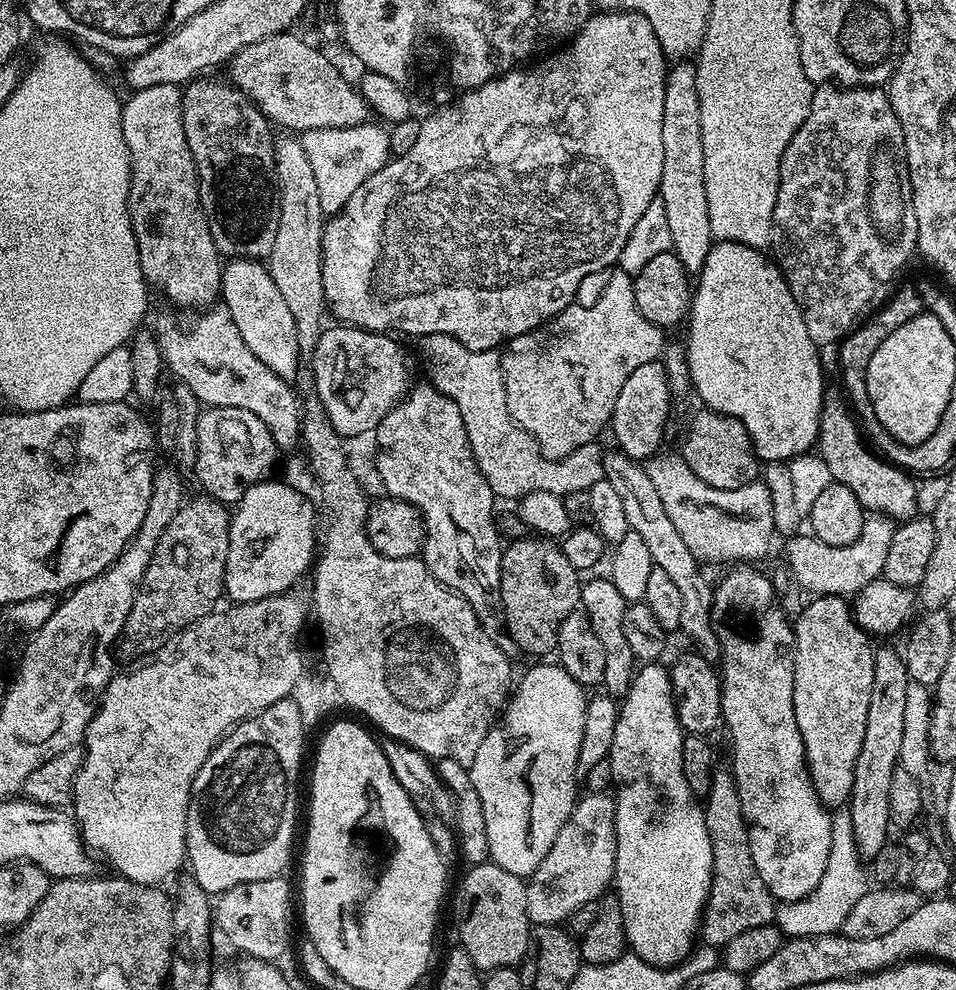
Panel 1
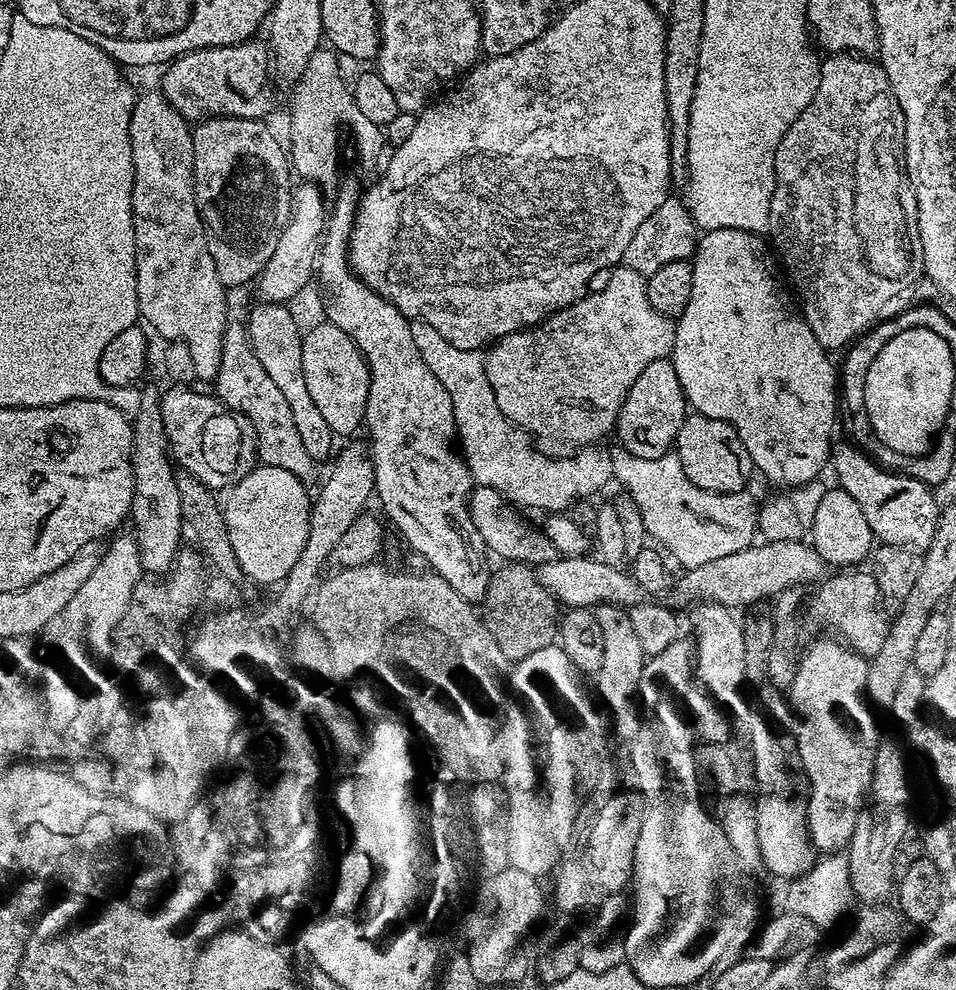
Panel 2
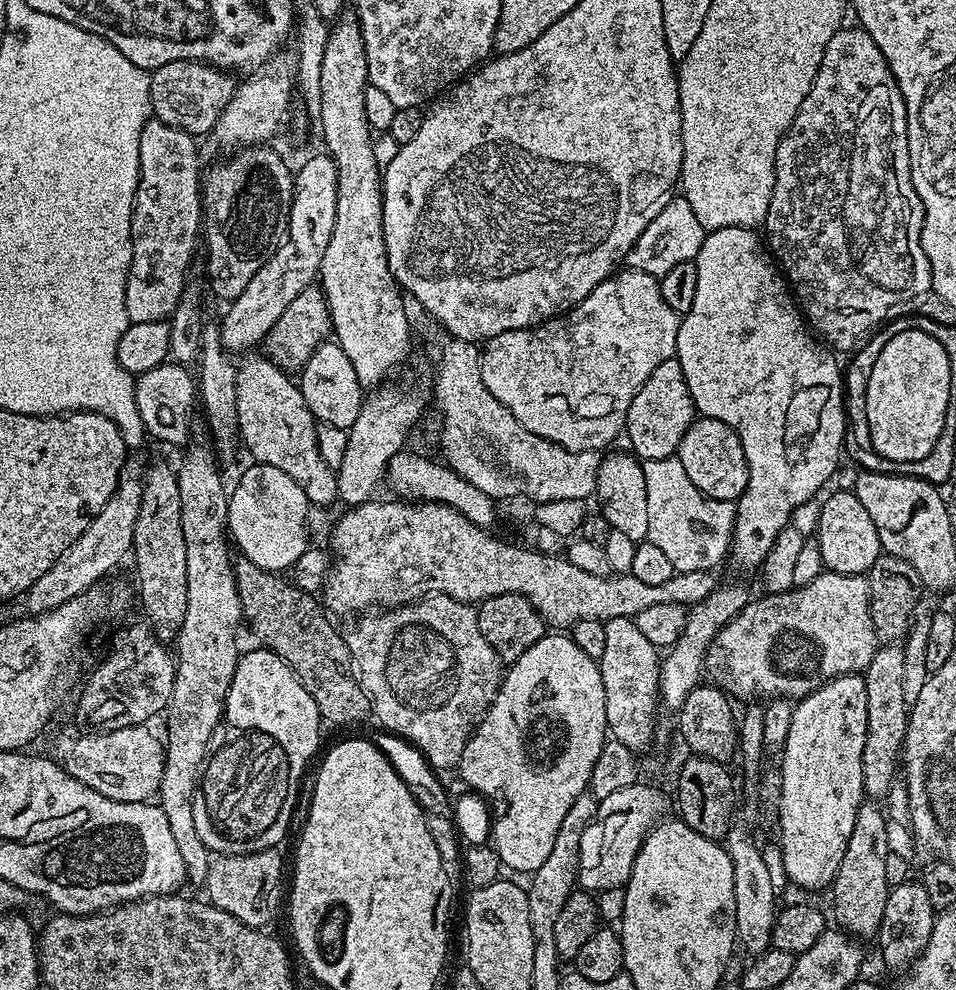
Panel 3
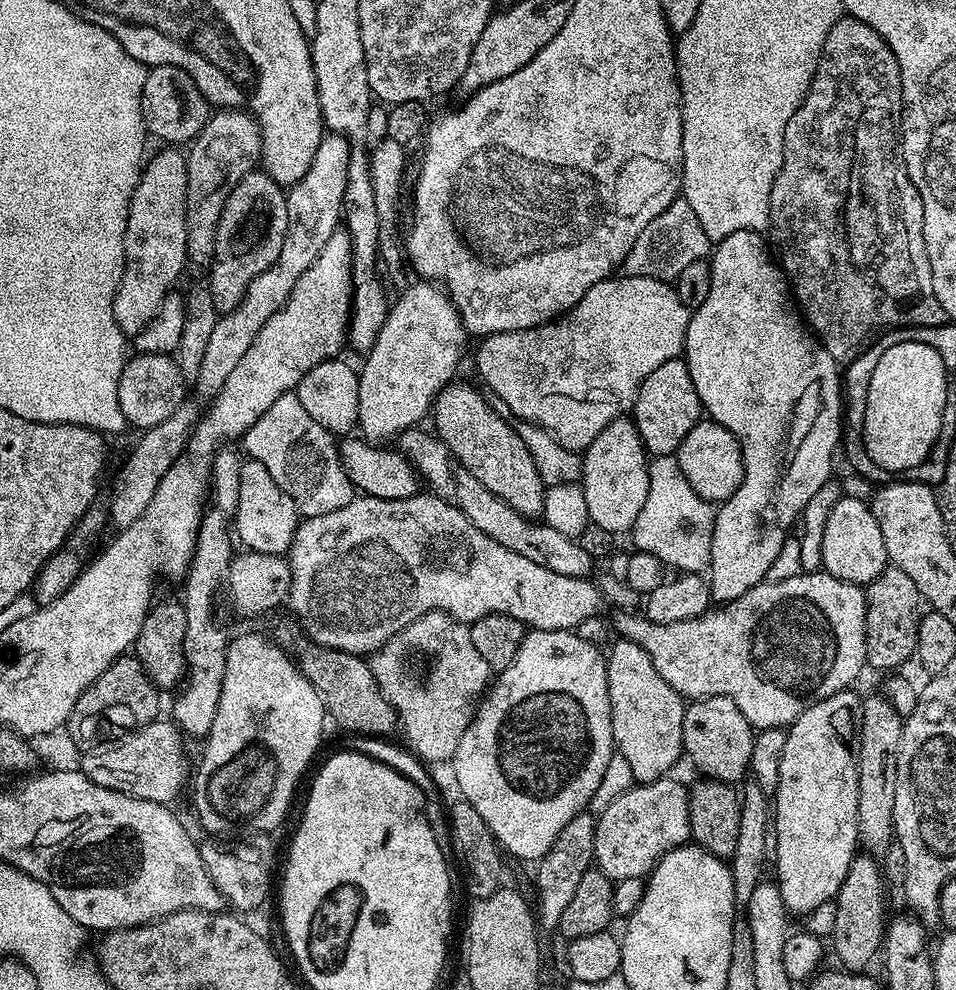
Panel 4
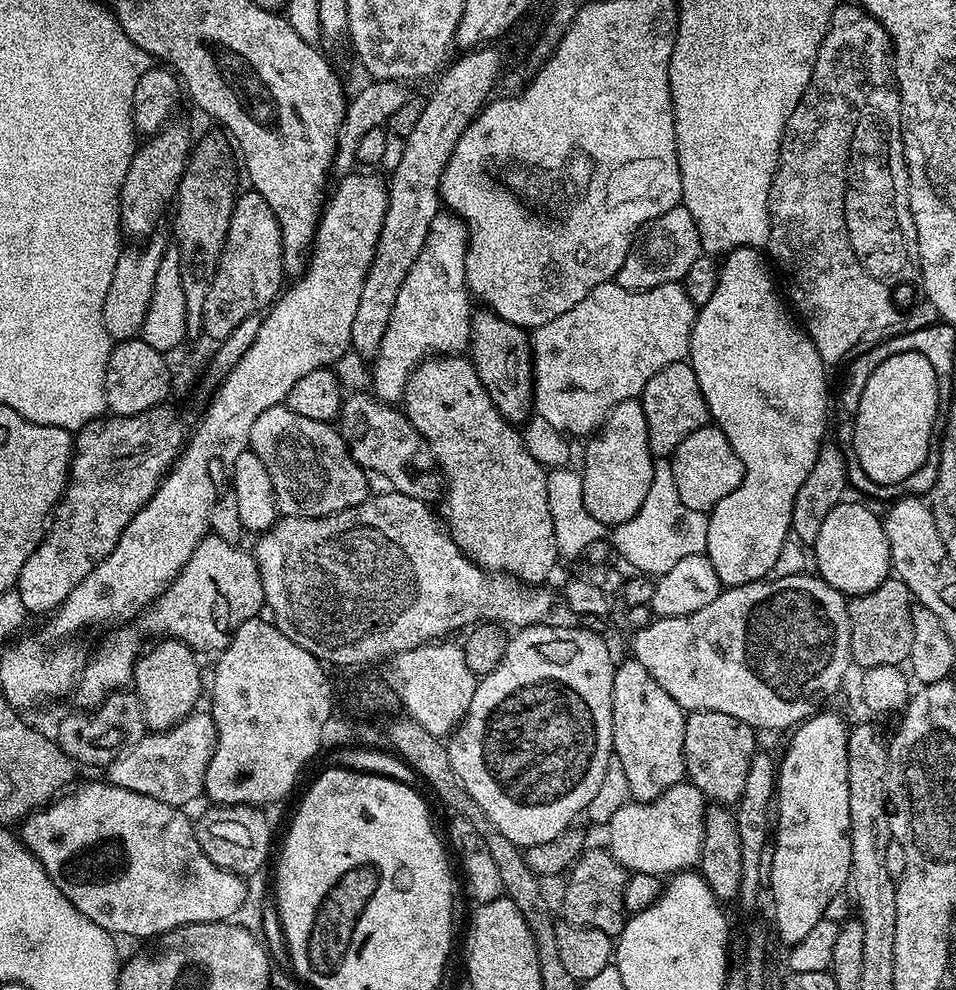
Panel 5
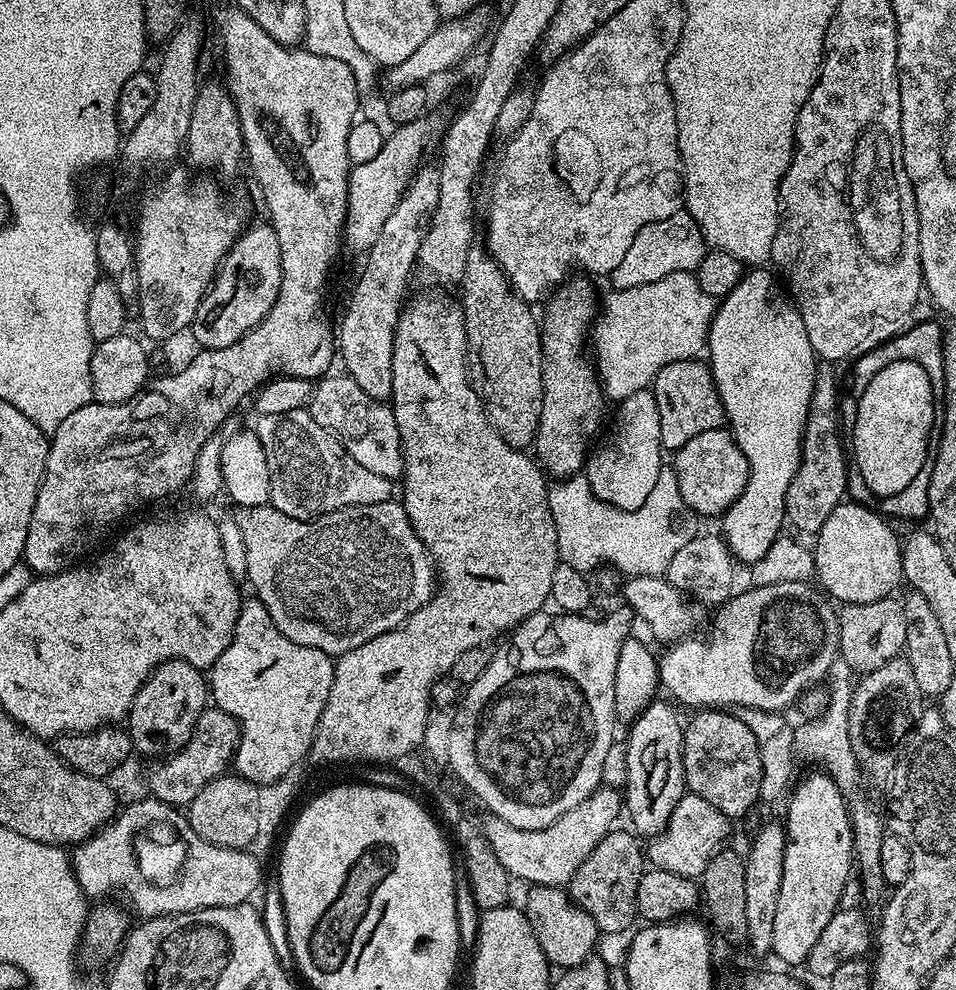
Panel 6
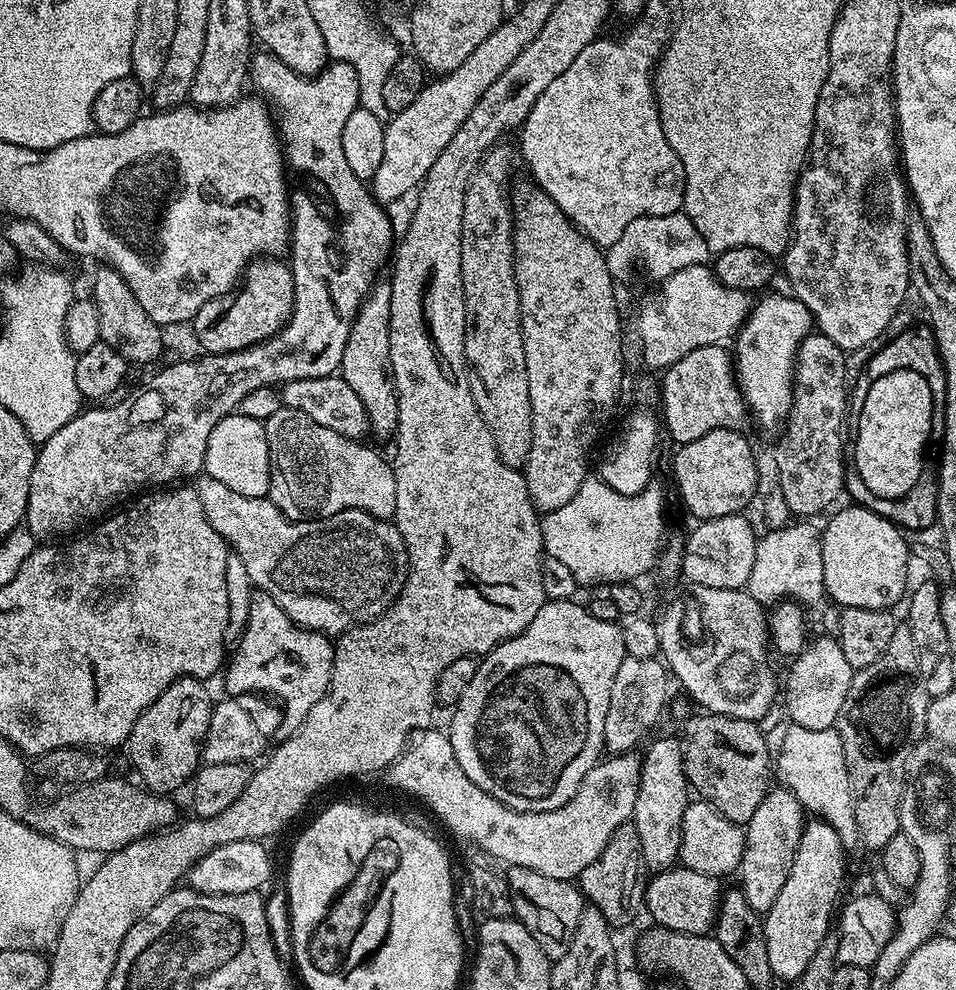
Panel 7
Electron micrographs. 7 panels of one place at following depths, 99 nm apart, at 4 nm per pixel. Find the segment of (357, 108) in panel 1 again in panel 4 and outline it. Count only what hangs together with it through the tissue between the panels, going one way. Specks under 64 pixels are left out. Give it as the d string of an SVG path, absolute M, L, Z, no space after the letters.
M157 64L148 68L146 86L142 86L142 114L145 129L164 140L160 142L184 146L203 130L210 117L210 105L186 70L173 64Z

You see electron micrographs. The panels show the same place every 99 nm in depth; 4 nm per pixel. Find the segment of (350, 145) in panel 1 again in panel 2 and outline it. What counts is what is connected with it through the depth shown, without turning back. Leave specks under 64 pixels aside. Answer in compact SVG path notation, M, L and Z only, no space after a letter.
M319 46L310 54L309 62L306 64L305 72L294 84L296 93L292 96L292 113L288 116L288 140L286 138L286 151L290 157L291 171L304 182L319 184L321 189L332 190L337 187L340 176L340 123L345 120L352 127L352 136L356 139L356 152L372 164L380 156L380 151L386 148L386 132L381 125L370 122L365 118L362 110L352 100L349 85L344 85L340 77L340 64L337 53L331 47Z

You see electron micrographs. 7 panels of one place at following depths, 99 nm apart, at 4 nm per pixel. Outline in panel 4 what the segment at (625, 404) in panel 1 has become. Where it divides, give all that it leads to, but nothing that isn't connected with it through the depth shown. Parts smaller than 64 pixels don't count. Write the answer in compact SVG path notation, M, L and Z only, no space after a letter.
M683 359L662 362L662 366L658 366L658 370L654 370L646 382L642 382L630 416L636 422L636 429L649 457L671 456L675 453L682 438L686 438L686 434L690 434L690 430L694 430L696 423L702 419L698 390L694 390L690 370Z

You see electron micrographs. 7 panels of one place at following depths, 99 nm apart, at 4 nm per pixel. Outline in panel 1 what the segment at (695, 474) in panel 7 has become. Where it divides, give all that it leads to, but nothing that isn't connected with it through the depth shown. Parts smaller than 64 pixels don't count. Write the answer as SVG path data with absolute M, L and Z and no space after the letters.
M700 410L689 422L682 455L686 466L690 466L706 486L718 490L738 490L753 483L758 476L758 457L746 426L738 418L721 412Z

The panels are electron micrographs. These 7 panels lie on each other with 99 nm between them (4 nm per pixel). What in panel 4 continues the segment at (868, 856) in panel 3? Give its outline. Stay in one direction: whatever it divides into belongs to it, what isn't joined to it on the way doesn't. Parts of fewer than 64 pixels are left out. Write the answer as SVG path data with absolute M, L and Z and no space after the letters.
M857 854L850 862L850 870L846 870L846 878L835 899L837 917L830 937L830 948L831 951L832 948L836 951L841 969L849 972L864 972L867 964L875 956L877 959L881 951L884 943L886 916L880 913L880 884L882 885L882 880L878 875L877 861L867 855Z

